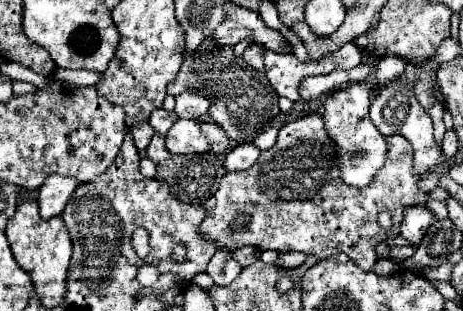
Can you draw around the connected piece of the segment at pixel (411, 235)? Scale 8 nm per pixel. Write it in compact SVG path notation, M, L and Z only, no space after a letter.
M414 205L414 207L406 209L406 213L404 213L400 235L404 239L408 239L412 245L416 245L416 243L420 243L420 239L426 235L428 227L434 221L436 221L436 217L432 211L428 211L426 205Z

